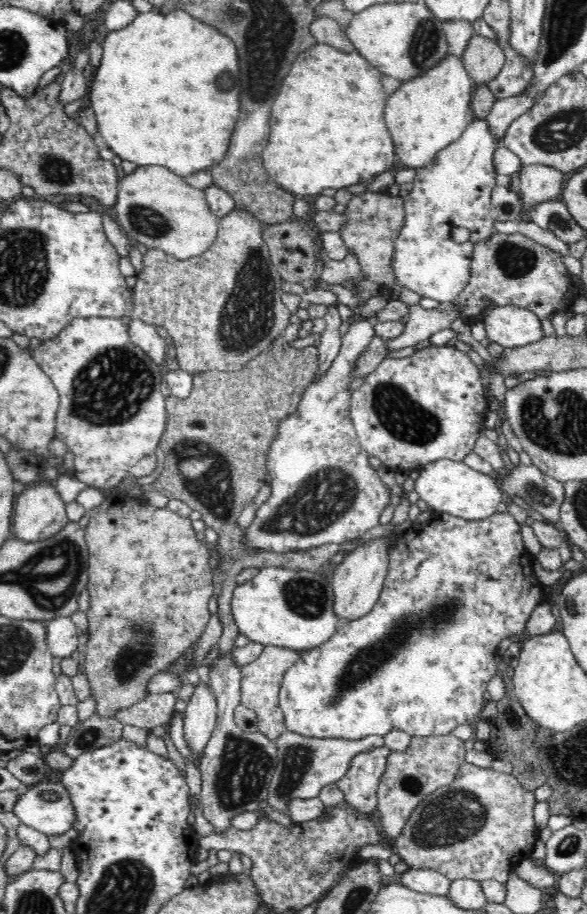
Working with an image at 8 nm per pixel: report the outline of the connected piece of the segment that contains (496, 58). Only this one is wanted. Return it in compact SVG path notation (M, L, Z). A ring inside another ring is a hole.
M475 34L461 60L473 84L479 87L498 74L505 64L505 55L496 41Z

